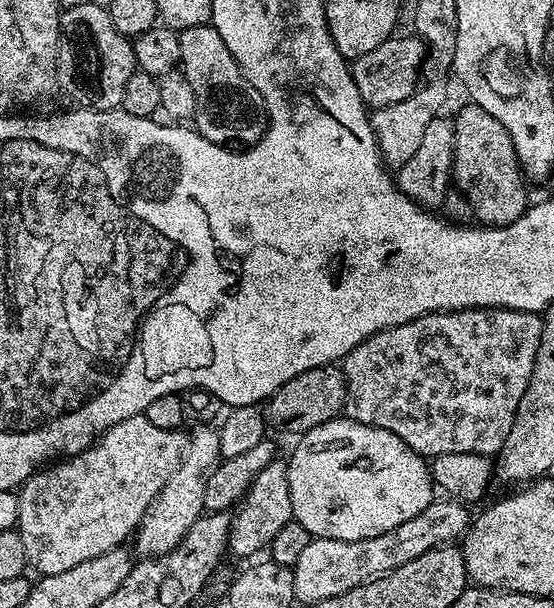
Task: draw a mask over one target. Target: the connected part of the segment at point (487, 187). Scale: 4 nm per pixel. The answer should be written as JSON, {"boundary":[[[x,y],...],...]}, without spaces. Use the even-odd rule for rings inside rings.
{"boundary":[[[475,104],[467,105],[468,106],[462,107],[457,114],[454,114],[454,160],[452,161],[452,182],[454,183],[455,189],[460,190],[461,193],[464,194],[466,200],[469,202],[470,208],[472,209],[471,217],[475,219],[479,225],[505,226],[523,216],[525,210],[527,210],[530,205],[528,190],[524,187],[524,185],[526,185],[524,171],[520,168],[518,152],[514,152],[514,140],[510,140],[510,132],[506,132],[506,128],[502,128],[502,124],[498,124],[498,120],[494,120],[494,116],[490,116],[490,112],[486,112],[486,108],[482,108]]]}

